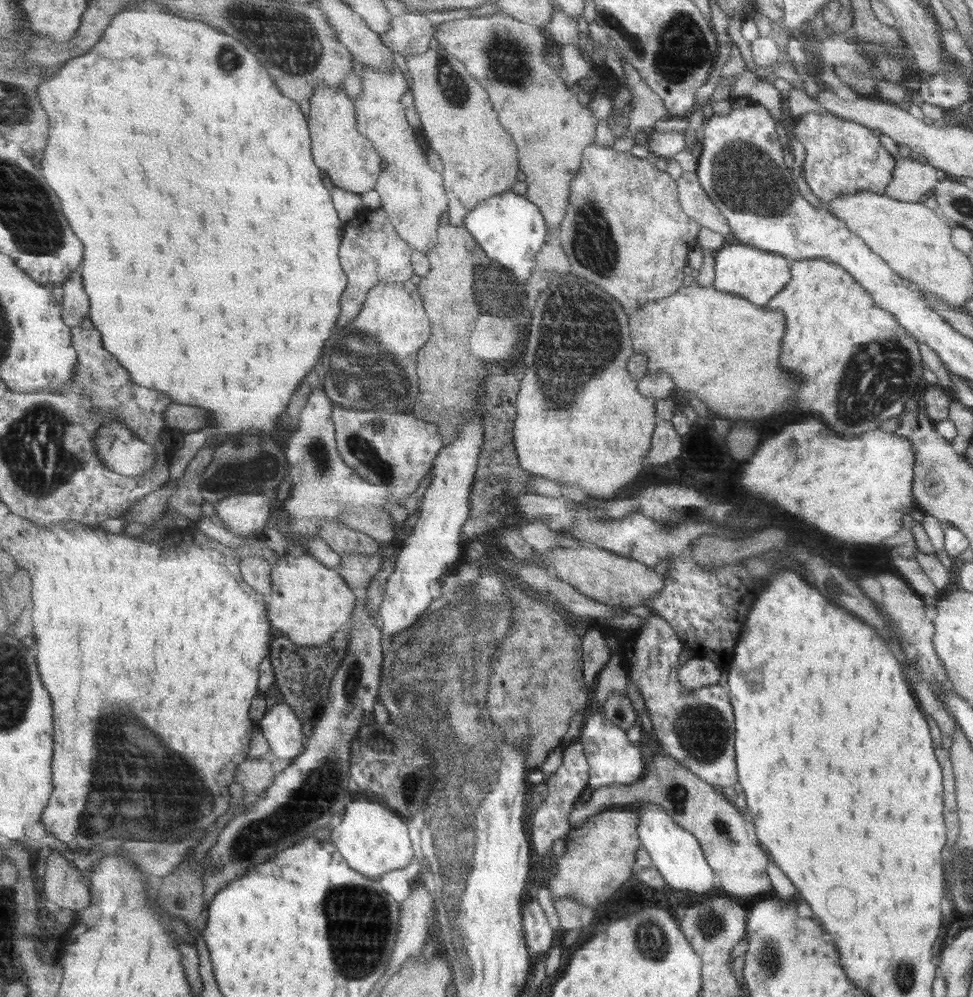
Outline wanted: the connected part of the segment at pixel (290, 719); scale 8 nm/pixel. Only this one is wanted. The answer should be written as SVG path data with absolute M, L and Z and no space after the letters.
M276 703L259 721L273 758L294 760L306 748L303 723L289 703Z

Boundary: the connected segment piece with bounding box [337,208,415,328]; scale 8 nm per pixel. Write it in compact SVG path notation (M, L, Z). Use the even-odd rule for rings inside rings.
M365 208L357 218L346 224L339 256L349 283L341 298L341 316L337 322L341 328L353 322L355 316L359 316L359 312L367 302L367 293L371 292L371 288L377 283L405 282L413 276L415 266L411 260L411 253L413 249L410 243L401 238L394 223L391 222L390 215L383 208L377 210Z

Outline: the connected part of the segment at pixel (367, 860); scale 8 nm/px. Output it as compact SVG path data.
M355 795L351 803L345 806L340 824L331 828L331 840L338 846L343 858L370 879L379 879L392 870L407 869L415 854L407 821L395 810L369 802L360 795Z

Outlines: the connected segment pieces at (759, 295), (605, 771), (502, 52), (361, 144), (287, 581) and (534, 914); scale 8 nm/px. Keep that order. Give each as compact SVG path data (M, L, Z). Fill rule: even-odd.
M733 241L714 253L714 280L711 286L718 291L739 295L760 307L790 282L788 263L788 259L777 253Z
M597 710L597 712L586 714L582 730L576 741L583 744L586 758L591 766L588 787L592 790L615 783L633 785L641 781L643 774L647 772L638 745L631 743L628 731L619 727L615 721L611 721L605 711Z
M503 12L461 20L448 16L433 37L487 90L501 126L518 146L519 168L528 182L525 196L539 205L549 223L549 234L553 233L565 219L571 180L581 168L585 148L595 145L599 124L588 103L583 104L565 84L560 70L548 64L545 54L553 40L544 28Z
M325 85L315 87L313 94L308 124L317 166L339 188L361 195L380 188L381 176L385 172L384 160L373 143L358 132L355 104L347 91Z
M287 554L273 564L272 582L273 592L267 601L270 623L293 642L301 646L323 646L333 639L337 631L350 628L357 598L337 569L326 568L312 555Z
M537 900L522 907L524 930L531 952L535 952L538 961L544 959L555 944L555 929L549 926L545 910Z

